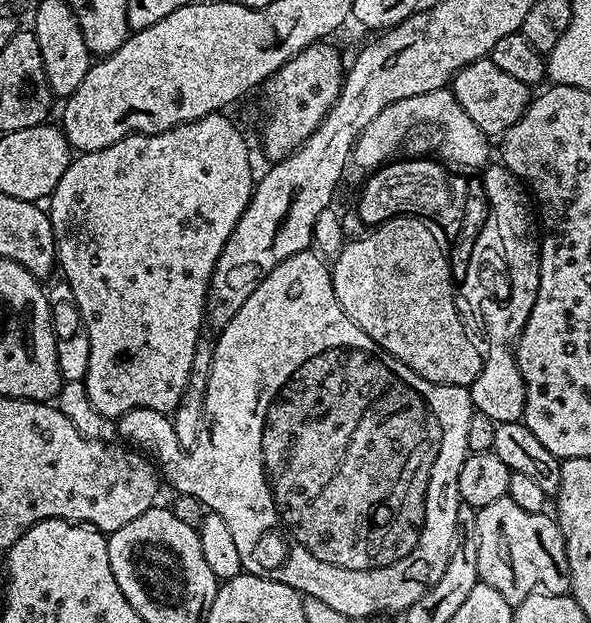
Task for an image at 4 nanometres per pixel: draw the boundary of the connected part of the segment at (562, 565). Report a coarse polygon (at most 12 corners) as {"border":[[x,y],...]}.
{"border":[[506,497],[478,508],[477,573],[505,601],[566,595],[563,534]]}

